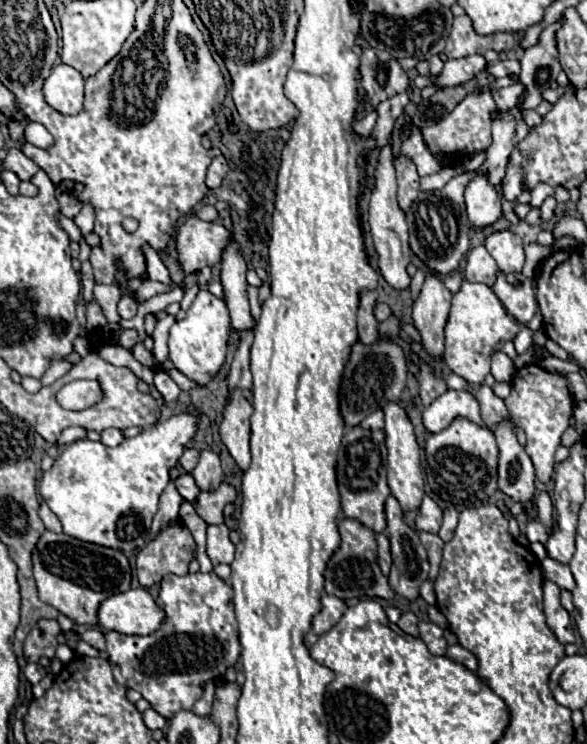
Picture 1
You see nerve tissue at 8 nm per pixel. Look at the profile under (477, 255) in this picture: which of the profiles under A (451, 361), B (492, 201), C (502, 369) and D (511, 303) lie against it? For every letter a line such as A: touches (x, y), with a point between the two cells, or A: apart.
A: touches (478, 282)
B: apart
C: apart
D: touches (495, 278)

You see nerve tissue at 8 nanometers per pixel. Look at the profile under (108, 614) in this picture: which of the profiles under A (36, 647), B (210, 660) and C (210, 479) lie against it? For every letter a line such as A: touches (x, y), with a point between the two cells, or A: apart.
A: apart
B: touches (143, 635)
C: apart

